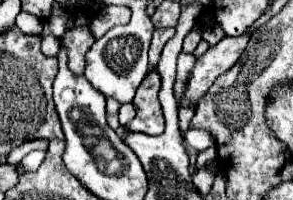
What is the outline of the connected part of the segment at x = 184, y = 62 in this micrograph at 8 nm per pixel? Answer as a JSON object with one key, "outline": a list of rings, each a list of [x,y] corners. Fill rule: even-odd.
{"outline":[[[182,51],[182,55],[178,55],[178,77],[176,77],[176,85],[174,85],[176,97],[182,97],[182,91],[186,87],[186,79],[188,79],[188,73],[194,67],[194,63],[196,63],[196,57],[192,53],[184,53]]]}

